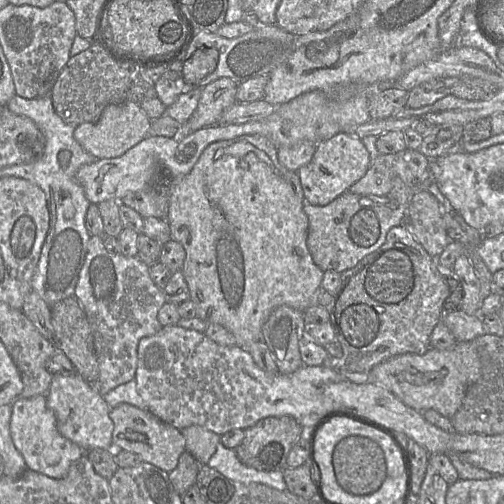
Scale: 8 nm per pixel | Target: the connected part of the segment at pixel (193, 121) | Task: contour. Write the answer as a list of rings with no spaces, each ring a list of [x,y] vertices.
[[[219,78],[201,89],[198,106],[173,137],[181,140],[189,134],[217,124],[224,110],[236,103],[238,84],[230,78]]]

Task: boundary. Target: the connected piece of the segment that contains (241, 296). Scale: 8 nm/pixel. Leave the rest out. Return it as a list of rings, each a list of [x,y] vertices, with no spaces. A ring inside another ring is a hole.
[[[258,134],[211,143],[204,149],[190,173],[179,179],[171,179],[169,212],[166,220],[170,226],[172,239],[179,242],[186,252],[182,273],[188,284],[190,300],[196,305],[198,318],[207,324],[220,324],[227,328],[235,336],[237,346],[247,349],[253,343],[262,341],[263,324],[275,308],[286,305],[305,311],[312,305],[318,305],[317,293],[322,289],[324,272],[314,263],[307,246],[309,220],[303,209],[304,204],[305,198],[298,173],[285,168],[278,160],[277,148],[269,139]]]

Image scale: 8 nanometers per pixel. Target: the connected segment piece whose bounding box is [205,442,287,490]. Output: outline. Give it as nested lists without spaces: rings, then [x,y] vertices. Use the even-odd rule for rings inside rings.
[[[220,442],[215,453],[205,464],[216,469],[232,483],[245,486],[250,483],[260,483],[275,488],[286,490],[283,471],[259,471],[244,465],[237,457],[235,449],[229,449]]]

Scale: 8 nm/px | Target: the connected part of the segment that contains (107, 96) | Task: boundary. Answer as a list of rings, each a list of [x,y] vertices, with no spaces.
[[[92,43],[88,49],[70,56],[58,75],[50,93],[54,110],[66,124],[76,127],[85,122],[97,122],[107,105],[129,101],[128,89],[130,88],[132,76],[135,74],[138,74],[137,68],[129,63],[116,61],[105,49]]]

